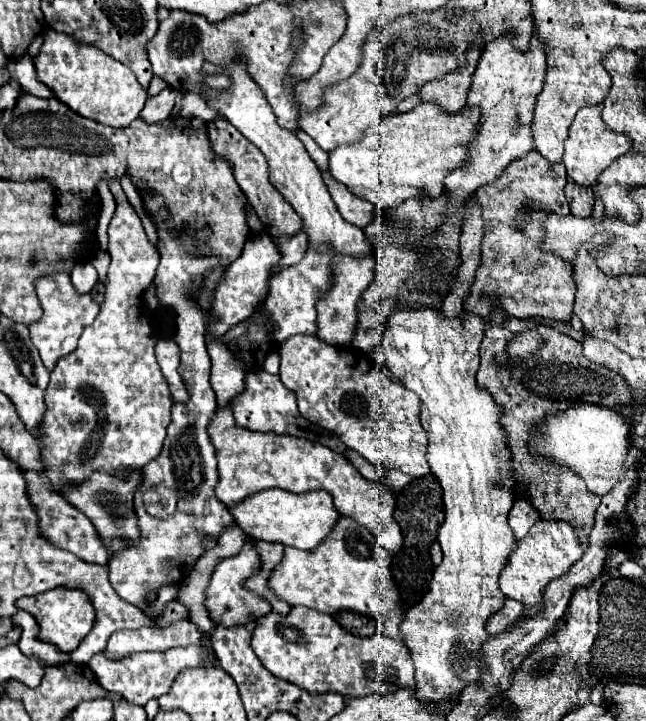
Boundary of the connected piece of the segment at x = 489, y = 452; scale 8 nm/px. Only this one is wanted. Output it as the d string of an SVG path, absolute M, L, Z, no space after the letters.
M430 307L430 309L418 309L418 311L400 311L400 313L394 313L392 317L388 317L388 323L386 323L386 329L384 329L384 335L382 335L382 341L378 345L378 349L384 353L386 357L386 365L390 369L390 373L402 381L402 385L410 391L414 391L420 399L422 399L422 413L420 413L420 419L422 419L422 427L426 429L428 433L428 465L430 465L430 471L436 475L436 479L440 481L440 487L444 489L444 507L446 507L446 519L442 523L442 527L438 529L438 541L442 545L442 553L444 553L444 561L436 567L434 571L434 577L432 577L432 583L428 587L428 591L424 593L424 597L412 605L408 609L408 615L404 617L404 621L400 623L400 635L402 635L402 641L404 645L408 647L410 655L412 655L412 661L414 661L414 669L416 669L416 685L418 685L418 697L424 699L424 701L440 701L444 699L446 695L460 695L464 691L466 685L470 683L476 683L478 681L478 669L476 669L476 657L478 657L478 651L480 651L480 645L488 639L488 633L484 629L488 617L492 613L496 613L500 609L500 605L504 605L504 593L500 591L498 587L498 575L508 559L508 555L512 553L514 549L514 535L506 523L506 517L508 517L508 511L512 509L512 503L514 503L514 479L512 479L512 465L510 465L510 453L506 449L506 431L502 429L500 425L500 409L496 409L496 403L492 401L492 397L486 393L486 391L480 391L478 385L476 385L476 371L478 371L478 365L480 365L480 357L478 357L478 349L480 349L480 343L484 339L484 323L480 317L472 315L472 313L462 313L458 319L454 321L446 321L442 319L440 315L440 309L438 307Z

